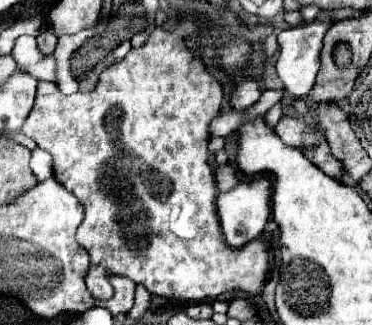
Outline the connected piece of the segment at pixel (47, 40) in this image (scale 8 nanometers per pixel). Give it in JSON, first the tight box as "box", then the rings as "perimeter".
{"box":[36,31,58,55],"perimeter":[[[44,31],[44,33],[40,33],[36,39],[38,39],[38,47],[40,47],[40,53],[42,53],[42,55],[52,55],[52,53],[54,53],[56,41],[58,41],[56,35]]]}

